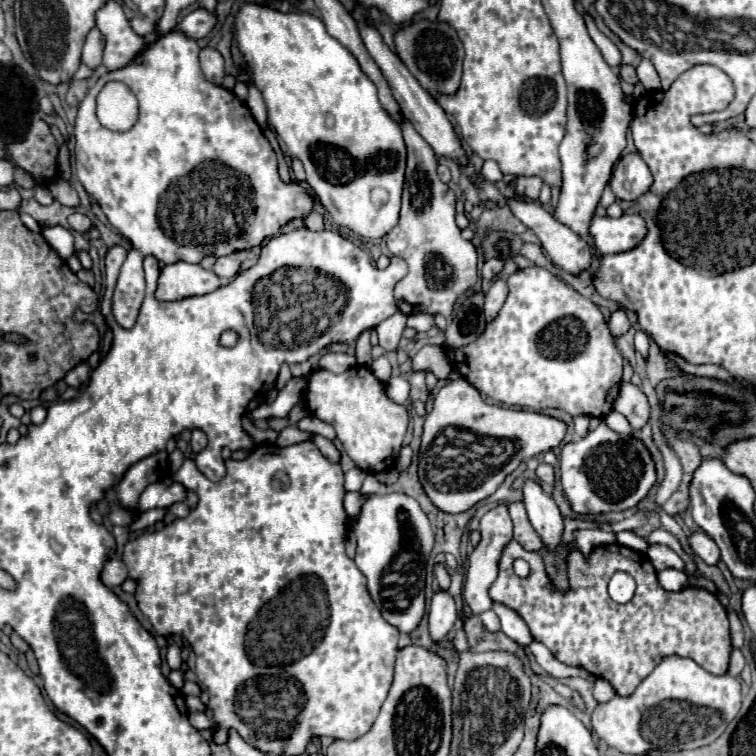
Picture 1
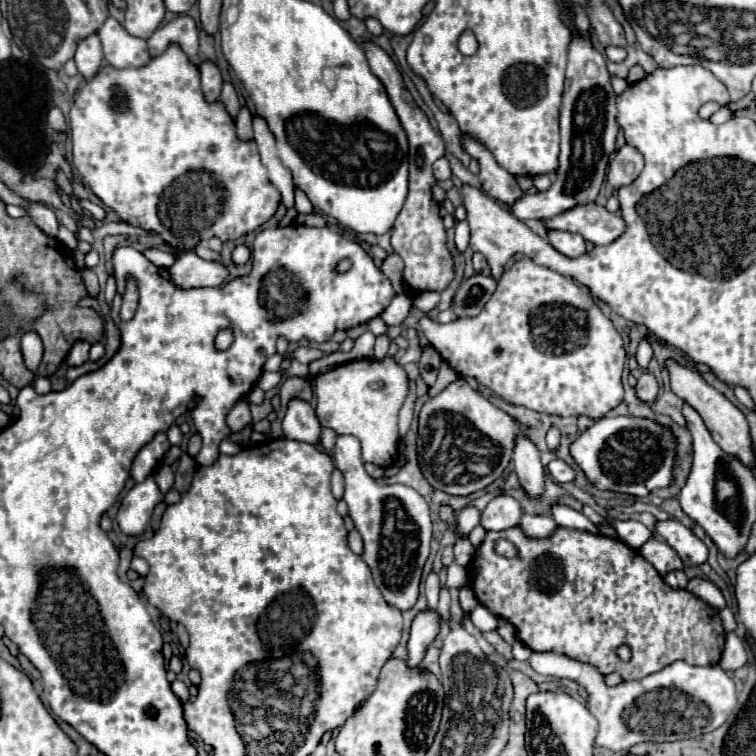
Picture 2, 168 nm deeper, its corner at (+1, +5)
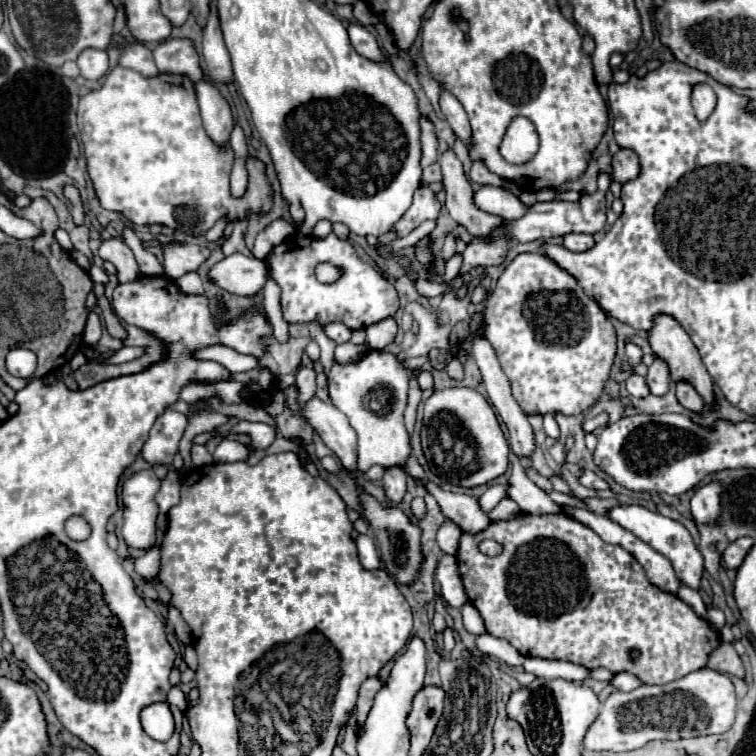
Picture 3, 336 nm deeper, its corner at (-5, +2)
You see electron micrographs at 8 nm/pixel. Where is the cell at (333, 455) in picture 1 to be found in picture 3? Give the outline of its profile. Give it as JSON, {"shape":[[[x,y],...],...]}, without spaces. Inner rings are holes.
{"shape":[[[301,368],[295,380],[297,390],[301,390],[301,402],[305,402],[305,398],[313,398],[315,396],[315,370],[313,368]]]}

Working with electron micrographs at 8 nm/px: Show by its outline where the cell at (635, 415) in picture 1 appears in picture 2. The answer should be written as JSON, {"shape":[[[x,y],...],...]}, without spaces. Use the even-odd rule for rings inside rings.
{"shape":[[[643,371],[641,377],[639,377],[639,381],[637,381],[635,391],[637,391],[637,397],[641,401],[645,401],[645,403],[653,401],[657,397],[657,391],[659,391],[659,383],[657,383],[655,375],[649,373],[649,371]]]}

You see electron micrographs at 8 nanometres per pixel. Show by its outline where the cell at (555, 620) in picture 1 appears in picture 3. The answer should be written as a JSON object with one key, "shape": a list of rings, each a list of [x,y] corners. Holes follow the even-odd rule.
{"shape":[[[519,514],[509,522],[491,522],[487,526],[487,530],[483,530],[481,534],[463,534],[461,542],[459,542],[459,552],[457,552],[457,562],[459,562],[459,572],[463,578],[463,586],[467,592],[467,598],[471,600],[471,604],[479,610],[479,614],[485,620],[485,630],[491,636],[497,638],[505,638],[509,640],[523,656],[537,656],[537,658],[557,658],[557,660],[569,660],[575,664],[581,664],[589,670],[593,668],[607,668],[613,674],[619,672],[631,672],[635,674],[643,684],[667,684],[673,682],[689,672],[701,670],[705,668],[711,652],[719,646],[719,632],[703,618],[699,618],[691,606],[687,606],[681,598],[677,598],[675,594],[663,592],[657,586],[653,586],[647,578],[645,578],[645,570],[643,566],[633,558],[633,554],[629,554],[625,548],[615,546],[615,544],[607,544],[603,542],[593,530],[589,530],[587,526],[583,526],[581,522],[577,522],[575,518],[569,518],[565,514],[547,514],[547,516],[533,516],[533,514]],[[487,538],[497,540],[499,544],[503,544],[503,554],[491,558],[483,552],[479,552],[479,544]],[[637,648],[641,652],[641,656],[637,660],[629,658],[629,650]]]}

